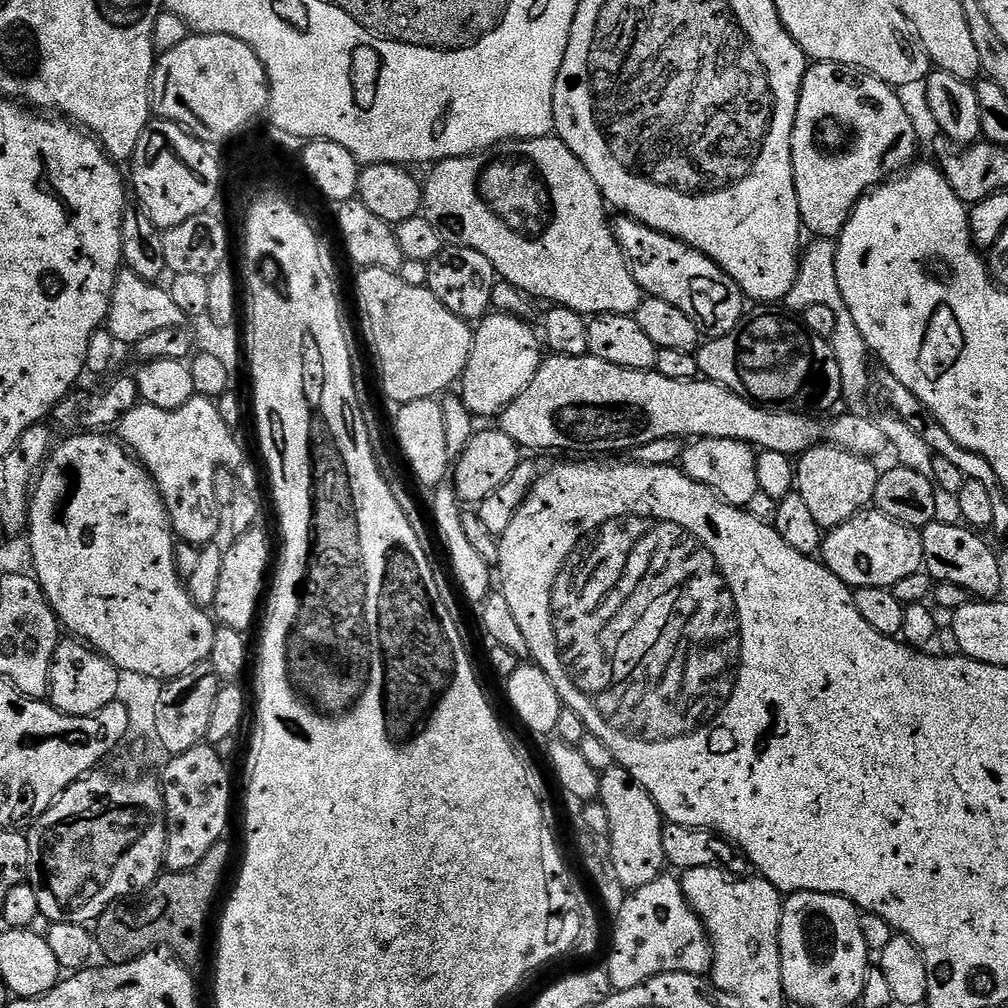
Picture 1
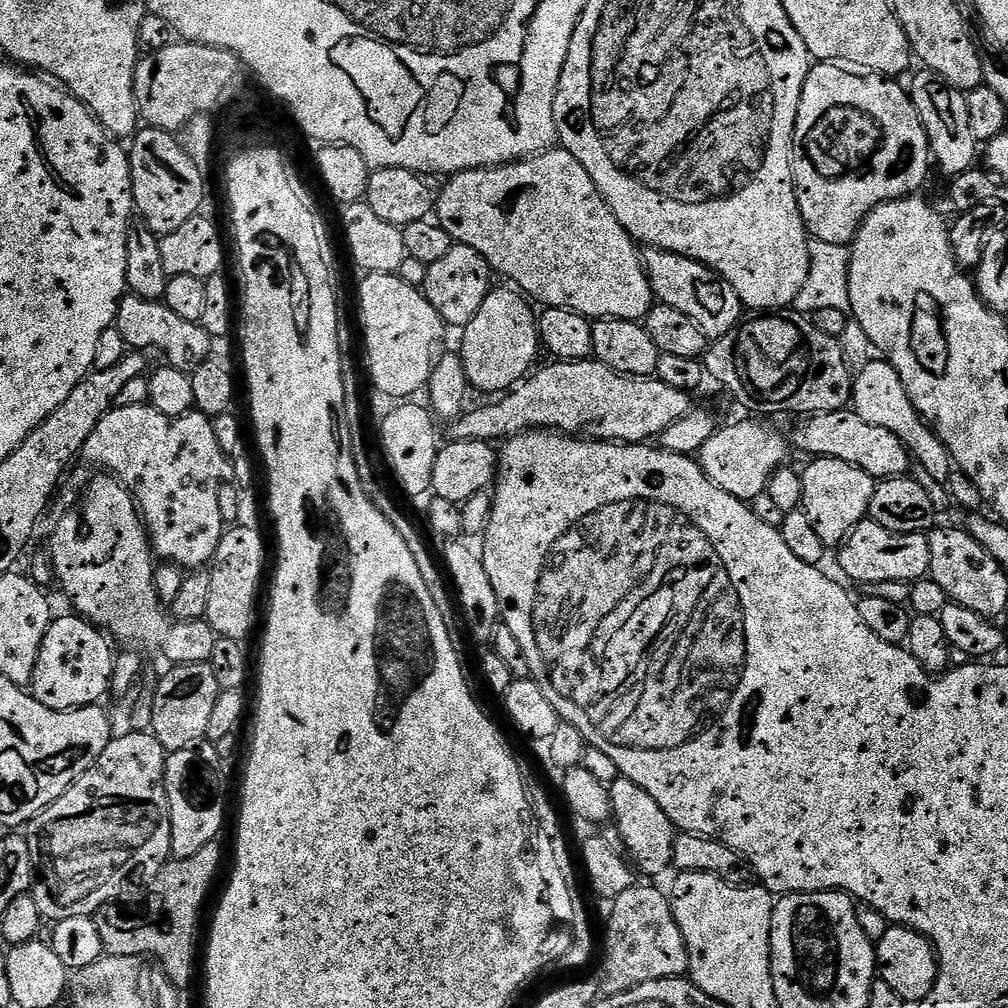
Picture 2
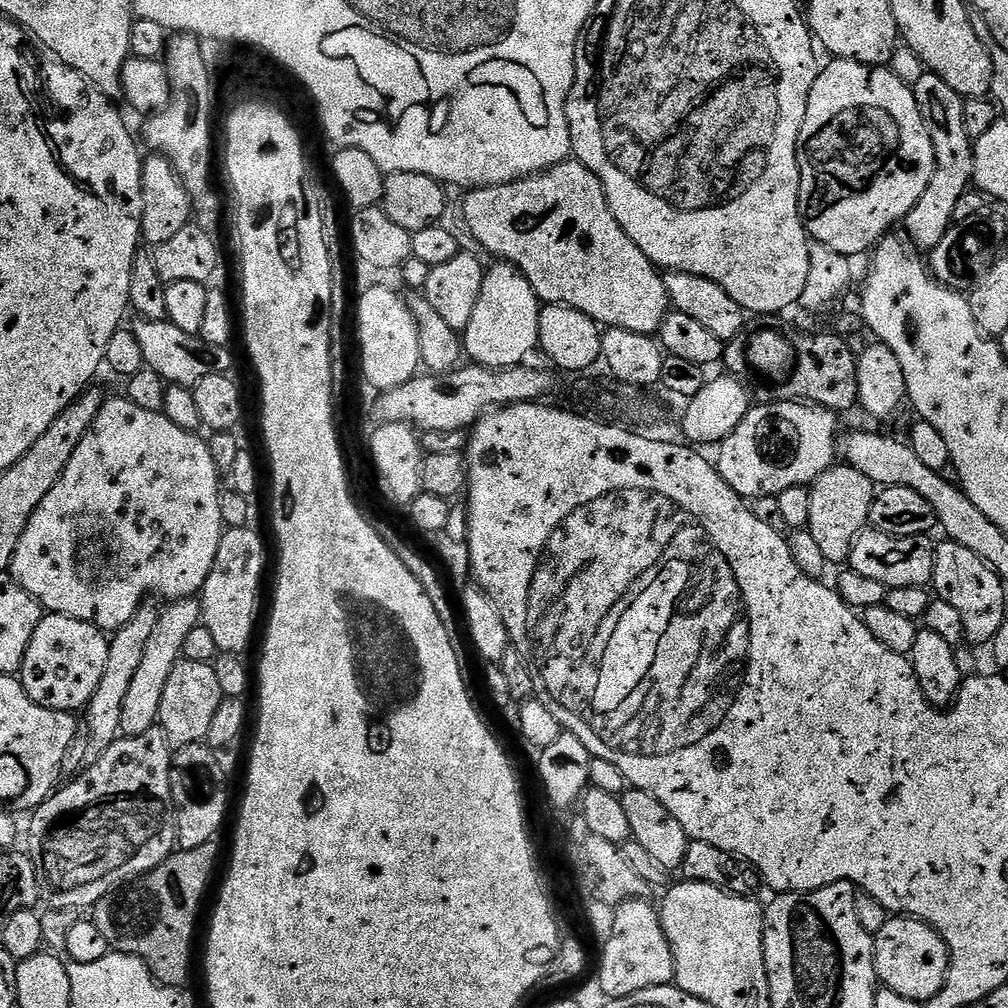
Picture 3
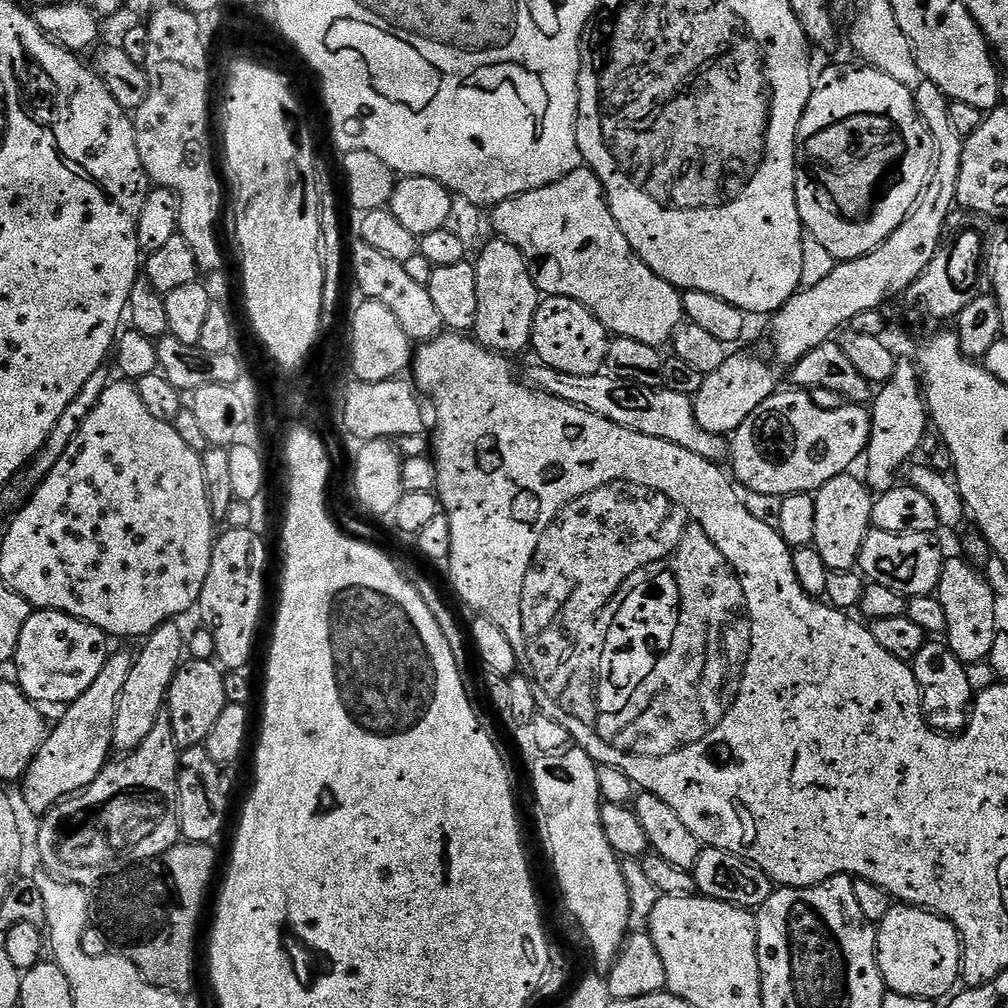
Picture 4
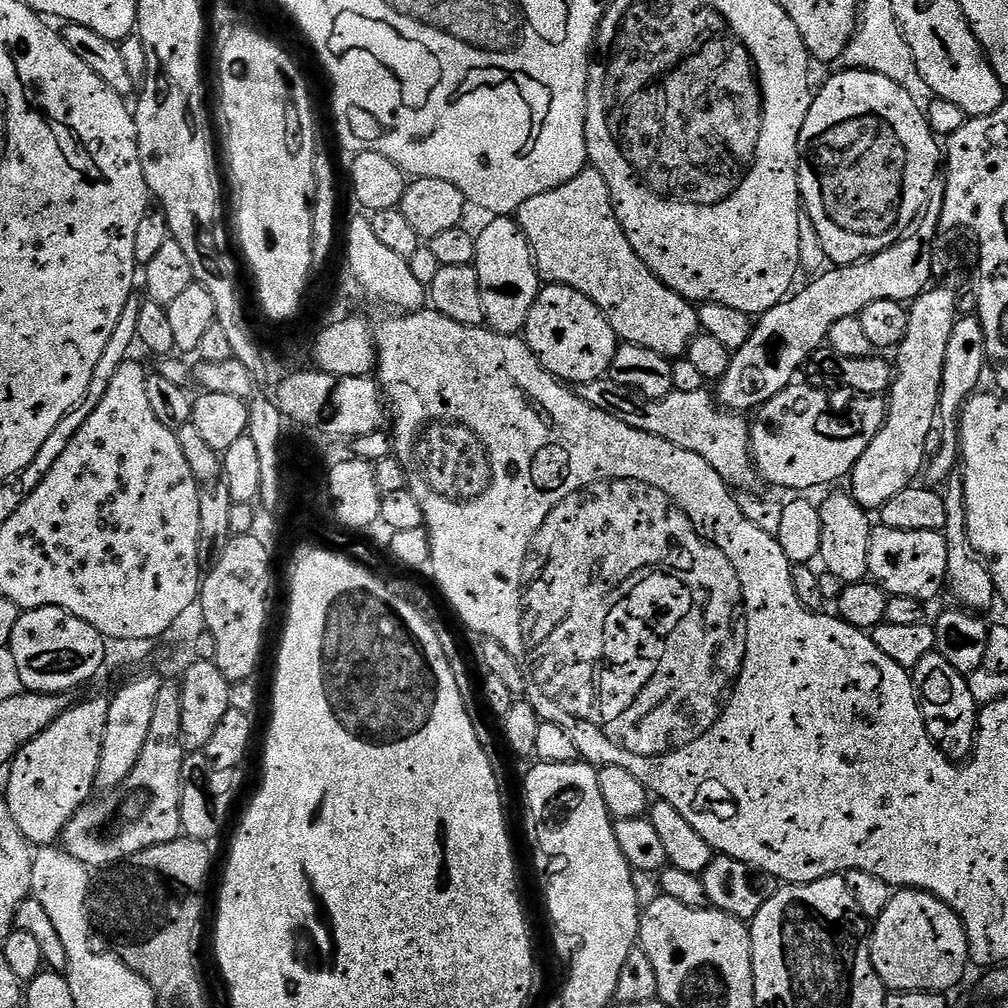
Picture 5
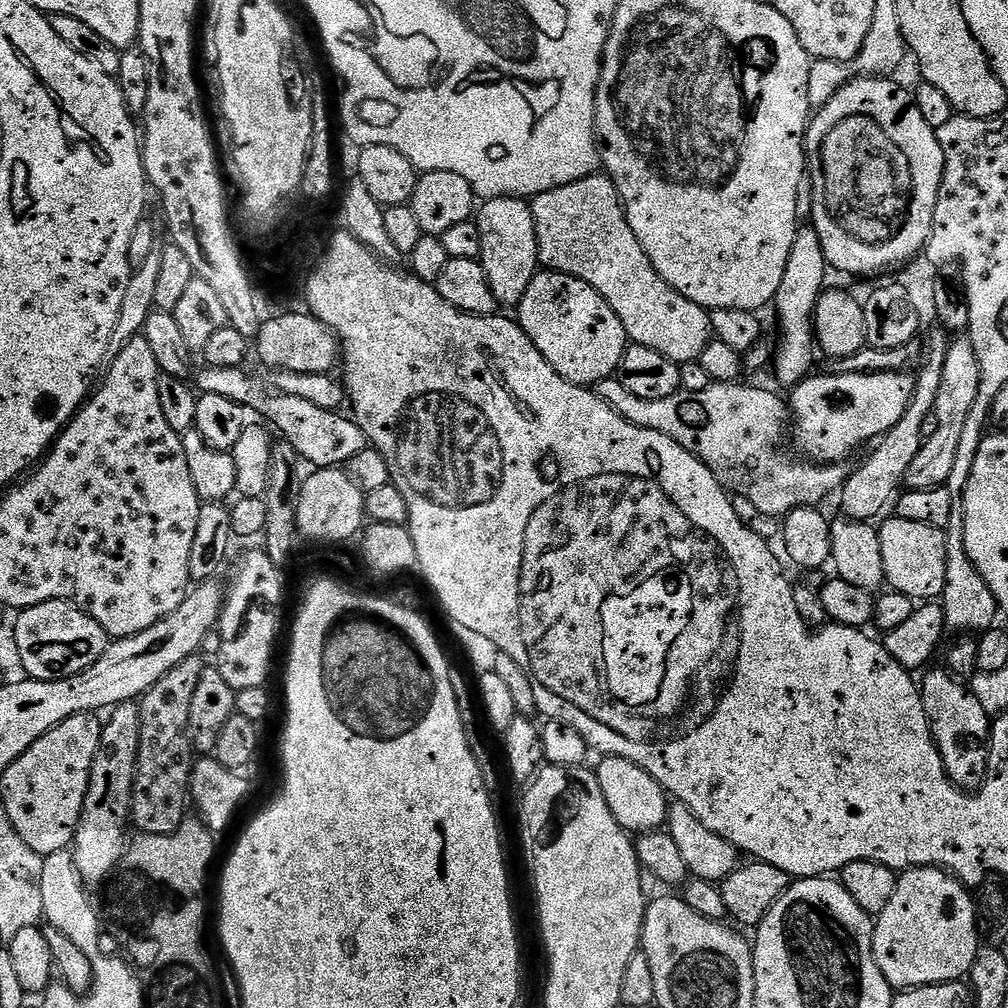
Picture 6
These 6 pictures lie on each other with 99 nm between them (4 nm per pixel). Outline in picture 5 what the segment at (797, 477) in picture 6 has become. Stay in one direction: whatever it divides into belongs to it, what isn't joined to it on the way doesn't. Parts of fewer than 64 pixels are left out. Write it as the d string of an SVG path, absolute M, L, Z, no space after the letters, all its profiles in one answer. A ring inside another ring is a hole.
M607 378L581 384L578 391L583 400L590 402L590 406L610 414L610 418L618 418L618 422L626 422L626 426L634 426L634 430L666 438L666 442L674 442L674 446L682 446L682 450L690 450L690 454L706 458L706 462L718 470L718 478L722 478L729 488L752 490L757 487L758 473L752 460L749 421L743 415L718 406L711 391L694 394L672 391L661 400L651 400Z

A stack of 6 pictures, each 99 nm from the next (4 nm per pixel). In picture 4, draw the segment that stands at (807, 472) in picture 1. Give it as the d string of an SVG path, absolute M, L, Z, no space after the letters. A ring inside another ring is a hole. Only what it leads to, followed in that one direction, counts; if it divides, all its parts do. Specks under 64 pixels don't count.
M853 474L830 478L814 493L814 538L811 547L822 554L829 572L850 572L859 565L862 542L872 528L873 493L867 483Z

